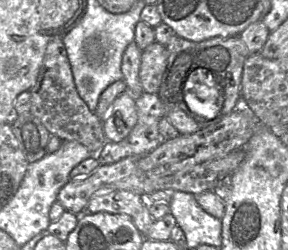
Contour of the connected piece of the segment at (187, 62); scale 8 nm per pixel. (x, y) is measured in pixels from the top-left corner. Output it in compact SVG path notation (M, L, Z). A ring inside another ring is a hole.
M174 34L168 44L167 66L161 79L158 96L170 109L180 109L191 116L183 99L183 85L188 75L196 68L202 67L214 71L226 73L226 82L222 88L224 98L222 107L219 112L221 116L229 114L241 98L241 78L243 72L243 64L249 56L247 47L239 36L232 37L213 37L203 41L195 42L182 38Z

